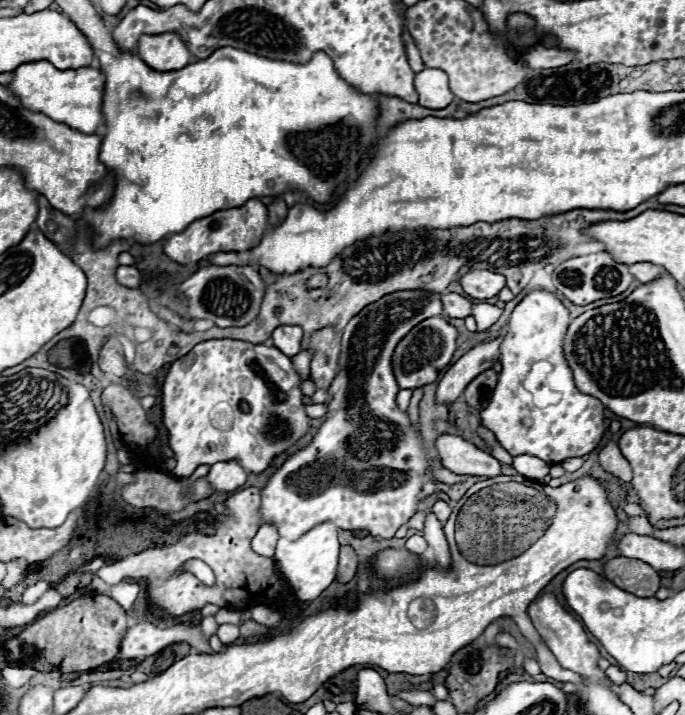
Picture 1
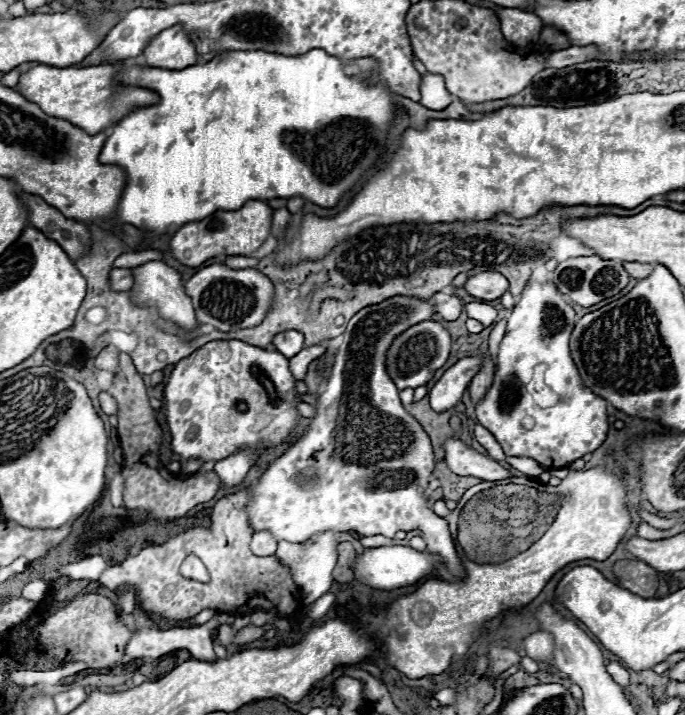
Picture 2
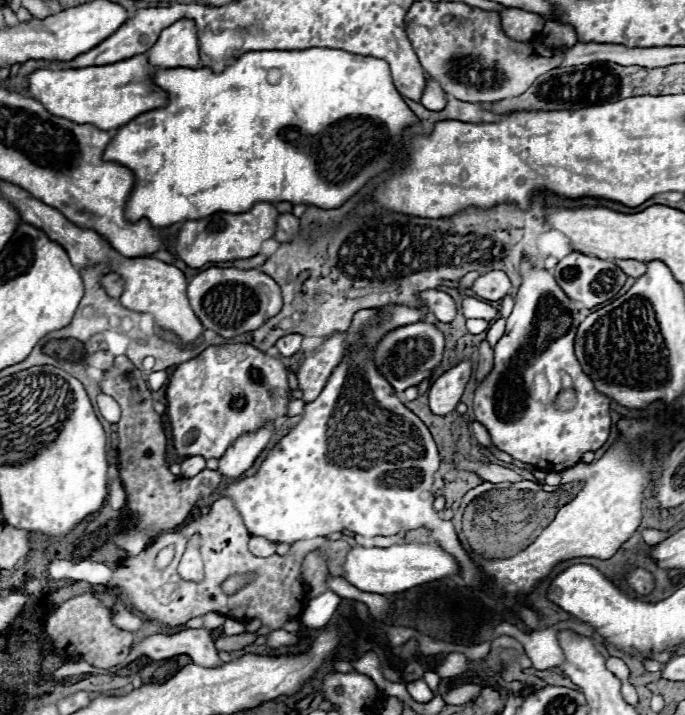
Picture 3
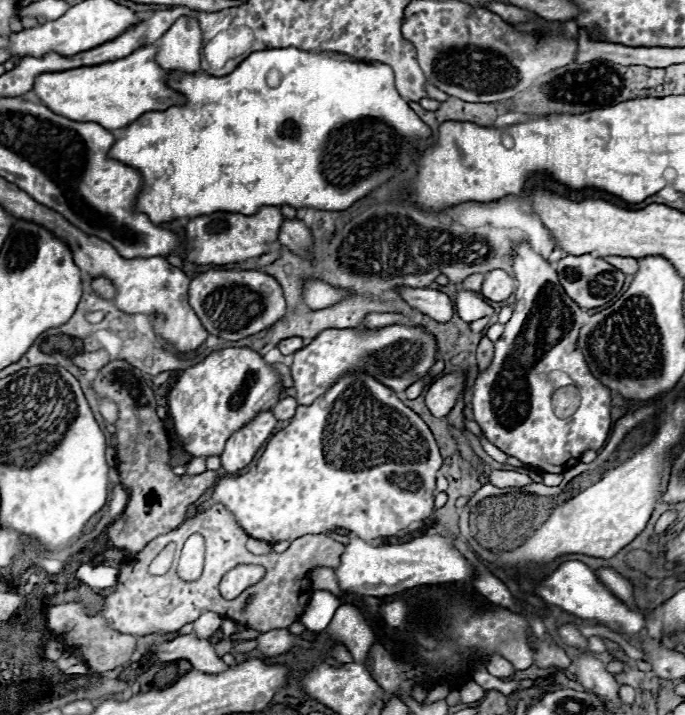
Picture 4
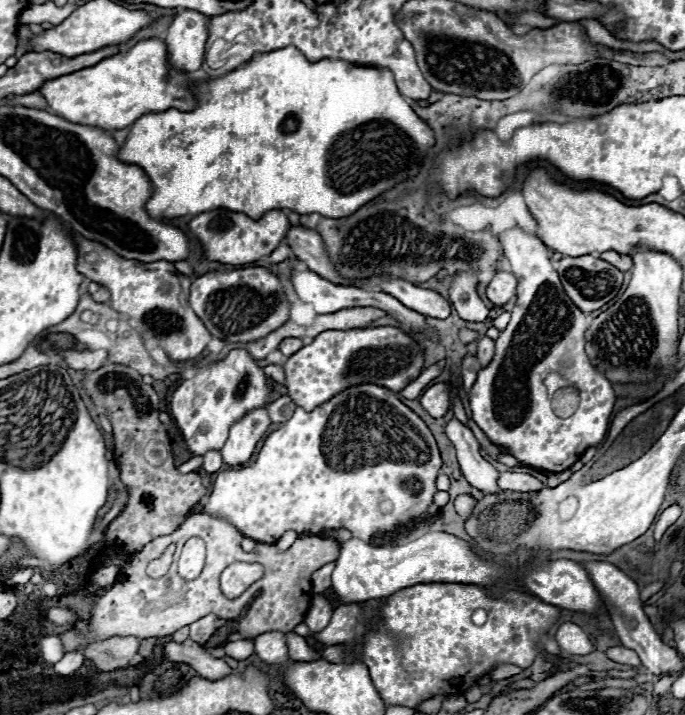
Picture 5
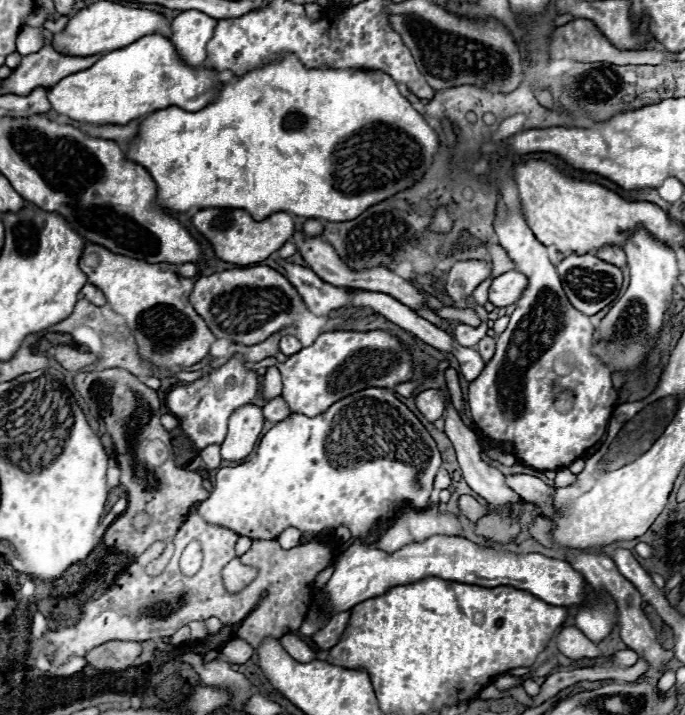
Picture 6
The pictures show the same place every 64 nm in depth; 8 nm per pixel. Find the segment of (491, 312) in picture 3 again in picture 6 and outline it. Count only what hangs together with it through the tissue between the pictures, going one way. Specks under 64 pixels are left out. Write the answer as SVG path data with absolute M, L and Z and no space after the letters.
M464 260L452 266L452 270L448 272L448 280L446 280L446 292L452 298L454 306L472 308L480 320L486 320L488 312L472 300L472 292L484 280L484 272L490 272L490 268L484 262Z

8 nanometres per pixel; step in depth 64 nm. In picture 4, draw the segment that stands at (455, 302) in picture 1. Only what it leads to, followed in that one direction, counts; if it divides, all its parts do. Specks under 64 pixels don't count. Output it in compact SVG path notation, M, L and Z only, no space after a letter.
M400 288L400 296L420 312L432 316L436 322L448 322L452 318L452 300L438 290L414 290L414 288Z

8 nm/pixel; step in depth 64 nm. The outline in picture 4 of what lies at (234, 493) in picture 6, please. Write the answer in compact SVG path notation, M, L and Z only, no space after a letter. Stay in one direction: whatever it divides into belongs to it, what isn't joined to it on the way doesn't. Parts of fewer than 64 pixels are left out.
M354 372L354 374L346 374L346 376L338 378L338 382L334 382L334 386L330 386L330 390L326 394L322 394L322 398L316 398L310 406L298 406L292 422L268 440L266 450L258 460L256 472L254 474L246 472L240 476L224 476L222 480L218 480L216 488L214 488L212 502L214 504L222 502L236 516L236 520L248 532L248 536L270 542L270 544L280 542L280 540L294 540L294 538L300 538L302 534L328 534L328 532L334 532L338 528L350 530L362 540L372 540L372 538L396 536L414 524L434 520L432 518L432 514L434 514L434 488L436 488L436 472L440 470L440 466L442 466L442 456L440 456L436 440L434 440L432 432L428 430L428 426L424 424L424 420L416 412L412 412L408 406L404 406L396 398L394 390L390 390L388 386L378 382L374 376L370 376L366 372Z

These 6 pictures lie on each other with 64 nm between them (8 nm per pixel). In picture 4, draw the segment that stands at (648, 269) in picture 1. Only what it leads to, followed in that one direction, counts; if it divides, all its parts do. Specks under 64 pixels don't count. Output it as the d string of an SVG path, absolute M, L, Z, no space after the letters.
M606 256L606 262L622 270L624 274L636 274L638 272L638 260L636 258L620 258L620 256Z

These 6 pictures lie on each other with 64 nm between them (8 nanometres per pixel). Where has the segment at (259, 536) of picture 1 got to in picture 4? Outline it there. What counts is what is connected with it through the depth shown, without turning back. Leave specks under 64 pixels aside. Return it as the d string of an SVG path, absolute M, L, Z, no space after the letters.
M250 538L248 544L246 544L246 548L248 548L252 554L268 554L268 552L272 550L272 546L270 546L268 542L256 540L256 538Z

